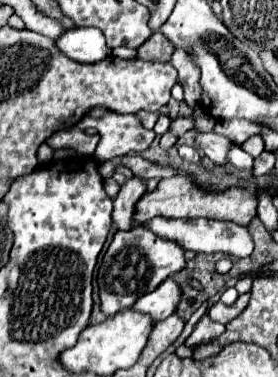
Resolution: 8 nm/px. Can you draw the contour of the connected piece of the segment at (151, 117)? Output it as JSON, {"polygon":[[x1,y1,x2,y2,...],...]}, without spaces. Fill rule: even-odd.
{"polygon":[[163,106,159,112,135,112,135,116,141,120,141,124,143,124,145,128,153,128,155,122,157,122,157,116,159,116,161,112,167,112,167,106]]}

